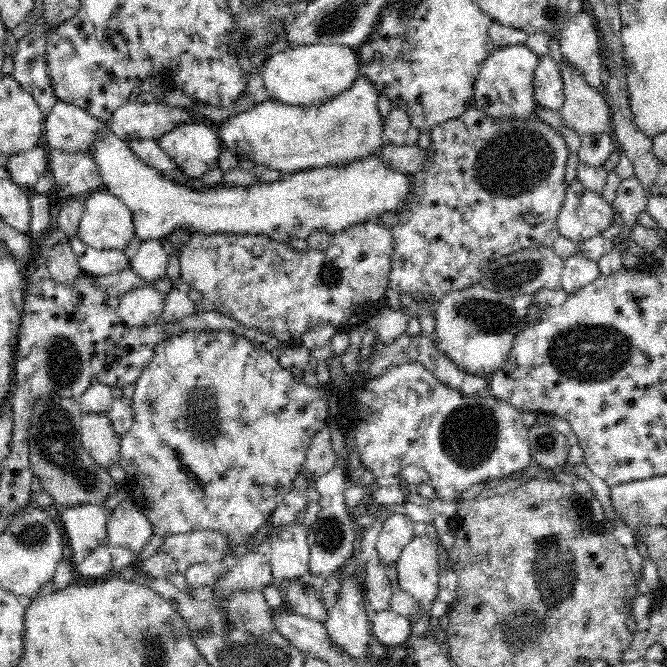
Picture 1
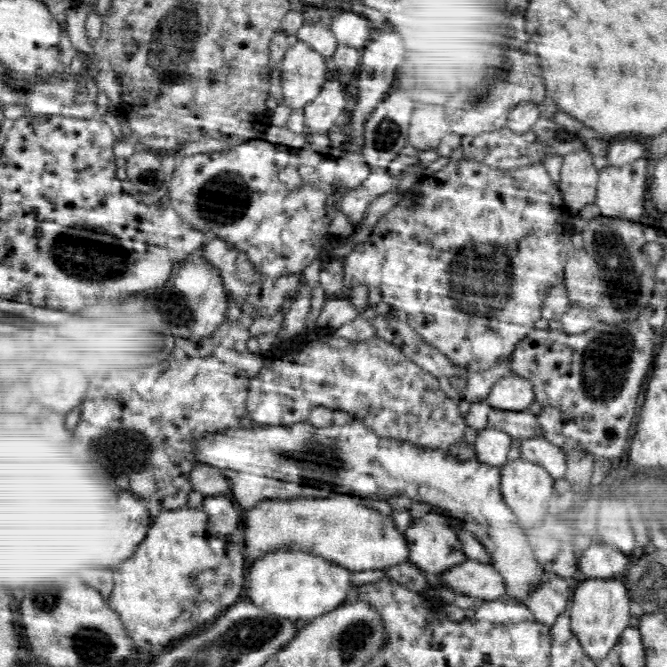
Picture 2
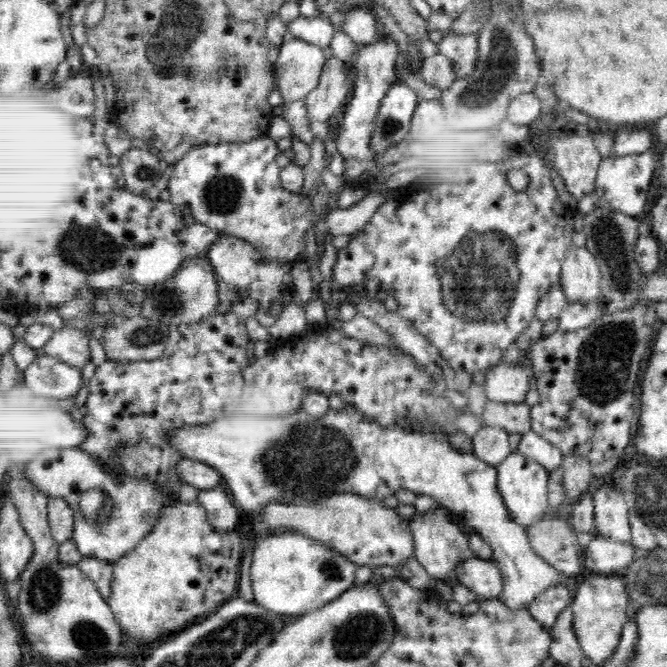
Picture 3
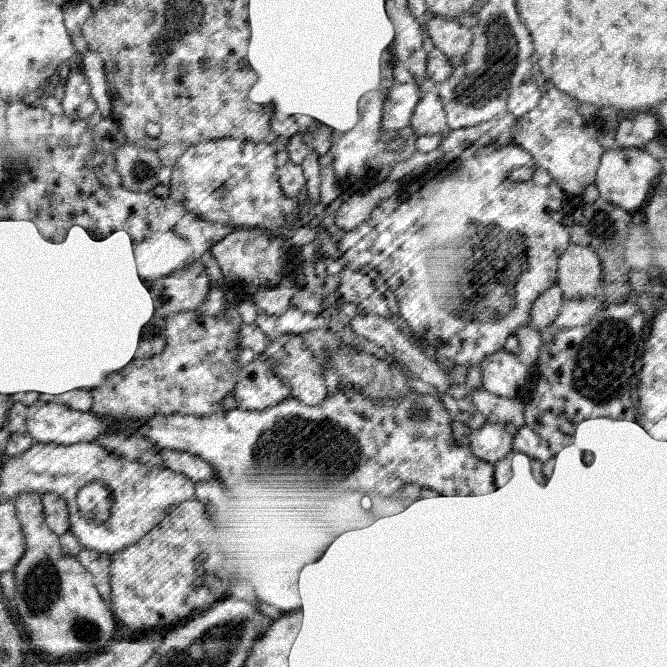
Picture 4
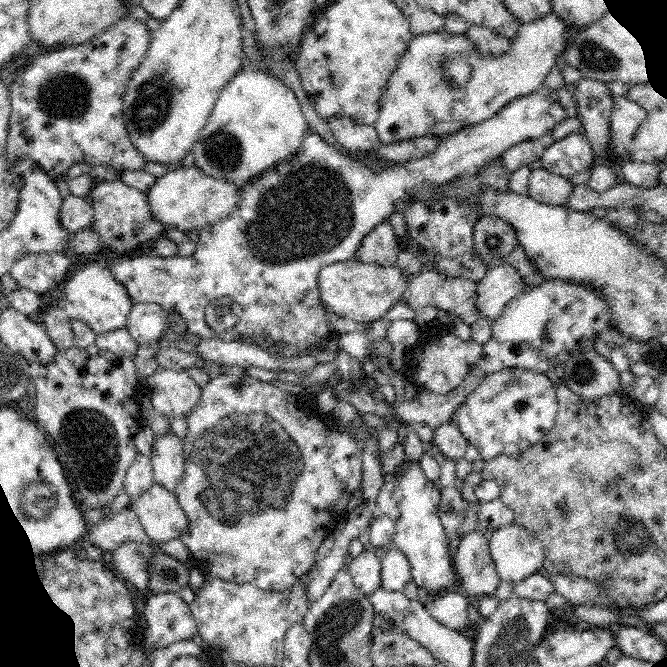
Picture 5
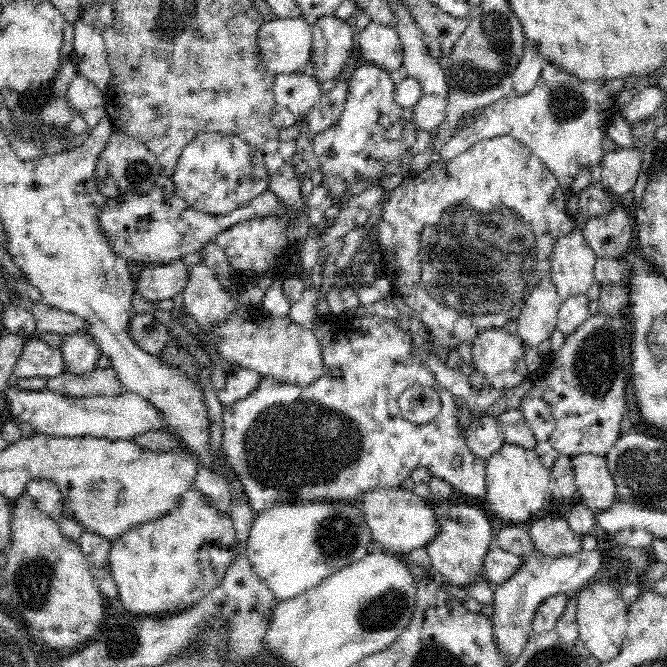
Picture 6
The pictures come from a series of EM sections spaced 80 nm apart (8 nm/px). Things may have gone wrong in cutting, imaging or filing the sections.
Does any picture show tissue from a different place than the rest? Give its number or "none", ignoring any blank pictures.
none

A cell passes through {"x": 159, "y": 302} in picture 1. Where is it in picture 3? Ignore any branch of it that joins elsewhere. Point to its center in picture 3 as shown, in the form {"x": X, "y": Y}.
{"x": 505, "y": 383}

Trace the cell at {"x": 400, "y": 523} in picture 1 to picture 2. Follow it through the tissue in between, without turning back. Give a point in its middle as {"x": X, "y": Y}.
{"x": 321, "y": 116}

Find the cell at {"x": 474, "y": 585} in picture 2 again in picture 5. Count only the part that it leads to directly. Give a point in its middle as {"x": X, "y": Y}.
{"x": 75, "y": 214}

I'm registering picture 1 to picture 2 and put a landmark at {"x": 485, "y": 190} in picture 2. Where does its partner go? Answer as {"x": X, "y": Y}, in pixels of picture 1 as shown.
{"x": 219, "y": 508}

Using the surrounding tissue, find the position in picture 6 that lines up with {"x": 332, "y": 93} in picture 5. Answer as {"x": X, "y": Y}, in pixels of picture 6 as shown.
{"x": 211, "y": 541}

